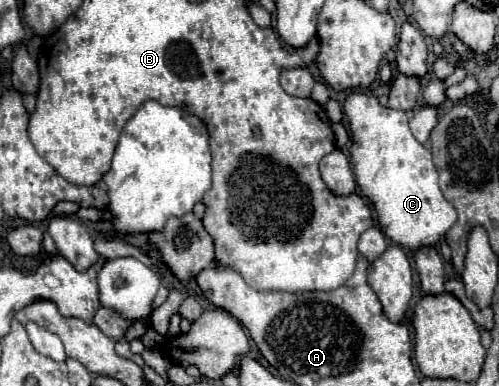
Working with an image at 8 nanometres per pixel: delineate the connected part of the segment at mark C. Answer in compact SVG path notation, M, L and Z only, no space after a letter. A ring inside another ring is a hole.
M351 91L343 103L343 111L347 111L345 117L351 129L351 141L353 141L351 163L353 163L357 185L361 193L373 203L385 235L393 239L397 245L409 247L413 251L423 245L435 245L437 241L441 241L441 237L457 221L457 213L439 189L439 175L435 171L431 151L425 145L421 145L411 133L407 113L401 109L383 107L373 93L365 93L365 91Z

